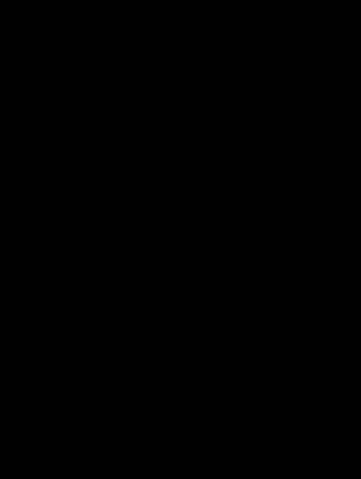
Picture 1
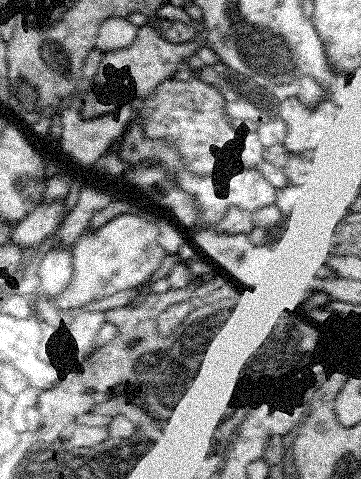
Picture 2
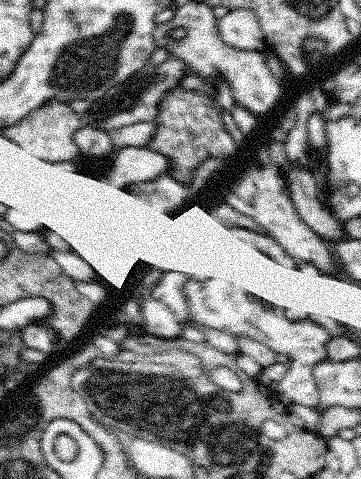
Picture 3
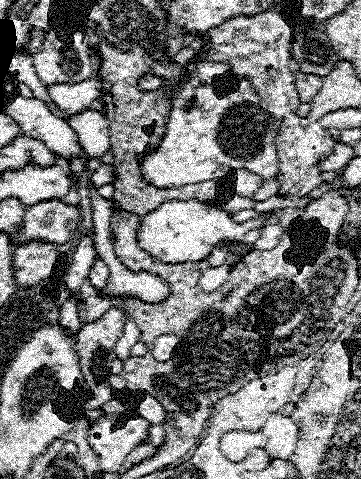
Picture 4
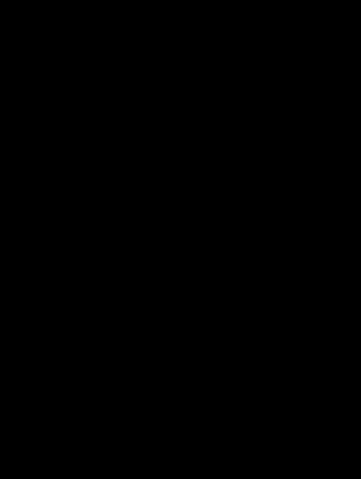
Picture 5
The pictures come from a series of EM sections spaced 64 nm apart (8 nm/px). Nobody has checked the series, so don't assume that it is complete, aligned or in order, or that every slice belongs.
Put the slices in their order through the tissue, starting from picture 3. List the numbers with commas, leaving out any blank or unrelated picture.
3, 2, 4

